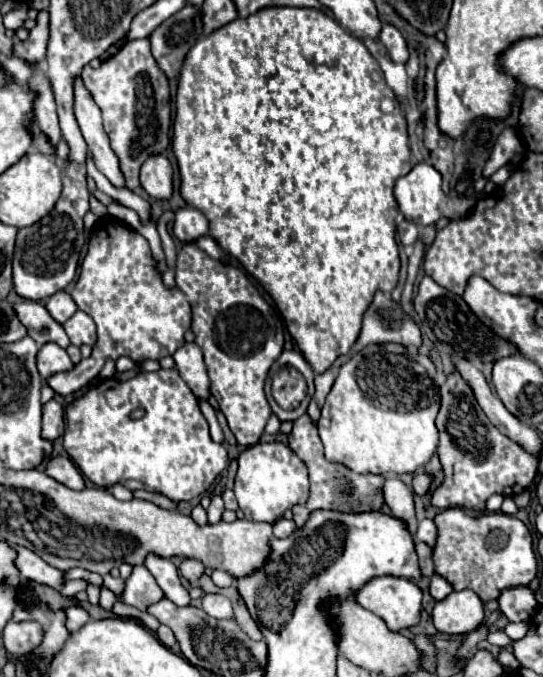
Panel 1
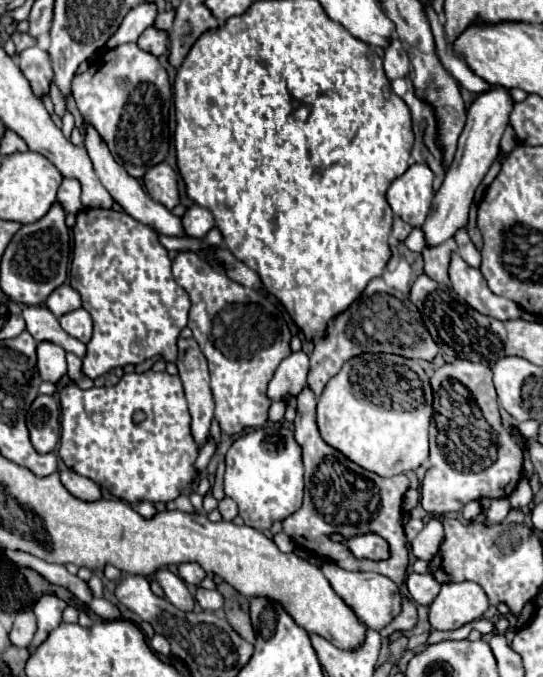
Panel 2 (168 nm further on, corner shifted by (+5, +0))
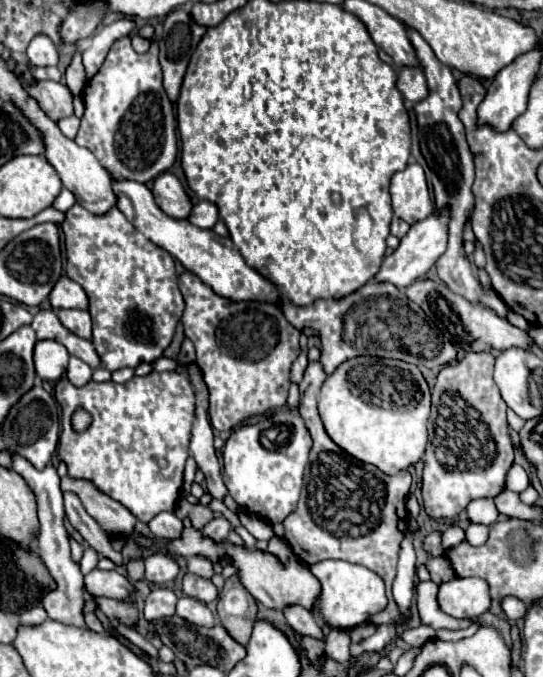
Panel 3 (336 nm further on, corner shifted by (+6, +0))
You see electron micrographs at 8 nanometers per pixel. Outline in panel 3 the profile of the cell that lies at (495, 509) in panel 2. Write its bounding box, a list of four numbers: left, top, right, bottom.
[465,523,489,545]

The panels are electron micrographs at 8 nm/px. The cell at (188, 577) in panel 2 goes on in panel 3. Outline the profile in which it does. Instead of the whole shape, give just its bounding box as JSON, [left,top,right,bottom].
[187,557,213,579]

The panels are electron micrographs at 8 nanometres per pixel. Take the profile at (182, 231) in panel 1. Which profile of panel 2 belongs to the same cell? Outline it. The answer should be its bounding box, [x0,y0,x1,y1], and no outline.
[182,205,214,239]

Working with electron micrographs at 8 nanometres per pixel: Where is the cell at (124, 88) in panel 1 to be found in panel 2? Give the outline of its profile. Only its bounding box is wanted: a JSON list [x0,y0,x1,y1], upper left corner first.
[72,43,172,179]

